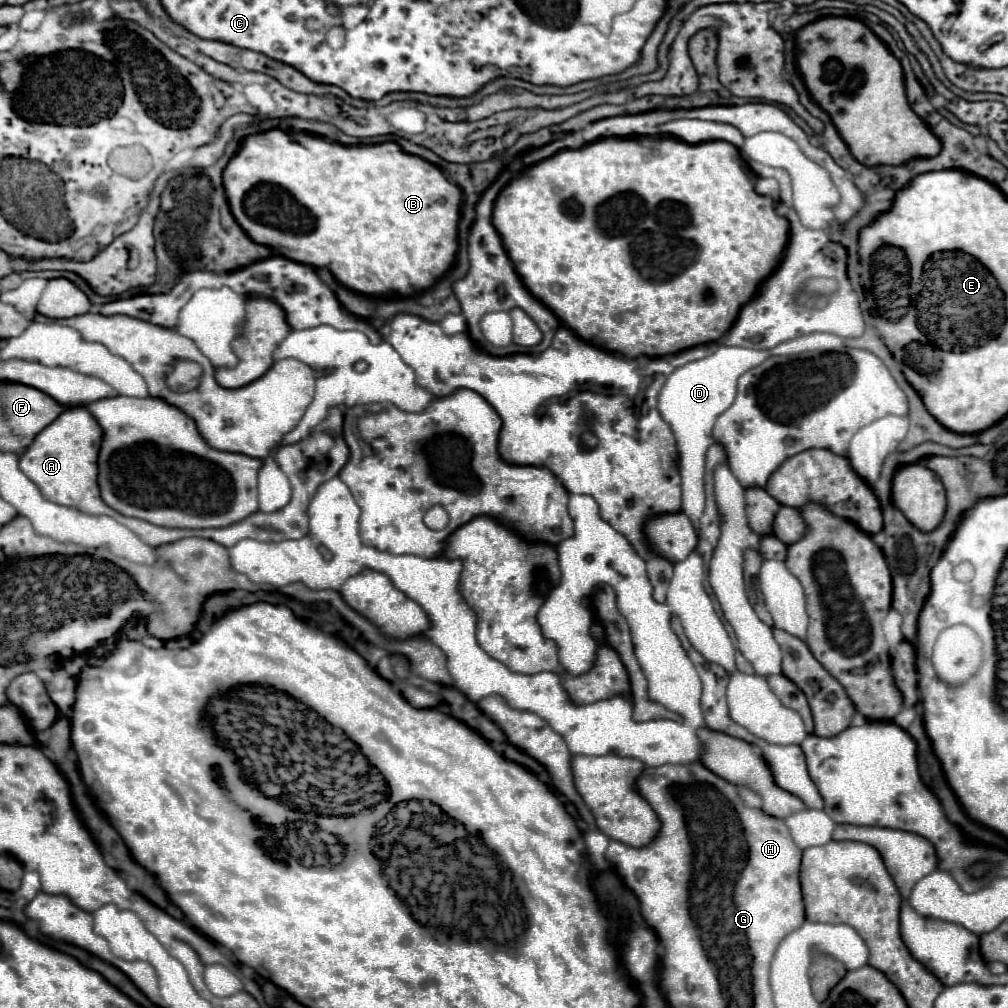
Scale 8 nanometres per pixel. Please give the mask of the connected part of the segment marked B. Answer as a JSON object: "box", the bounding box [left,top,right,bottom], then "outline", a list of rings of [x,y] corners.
{"box":[225,129,463,297],"outline":[[[279,129],[251,135],[241,143],[239,153],[229,161],[229,167],[225,169],[225,191],[233,217],[255,243],[277,249],[279,255],[291,261],[311,265],[315,269],[321,267],[329,269],[339,283],[361,295],[377,295],[377,297],[393,293],[397,293],[397,297],[419,295],[421,291],[427,291],[431,285],[435,285],[435,281],[439,281],[447,273],[457,253],[457,223],[459,223],[459,207],[463,201],[461,189],[455,183],[451,183],[439,167],[433,167],[433,163],[425,163],[425,159],[403,151],[397,143],[341,147],[341,143],[329,143],[327,139],[313,139],[313,135],[301,135],[301,131],[279,131]]]}

